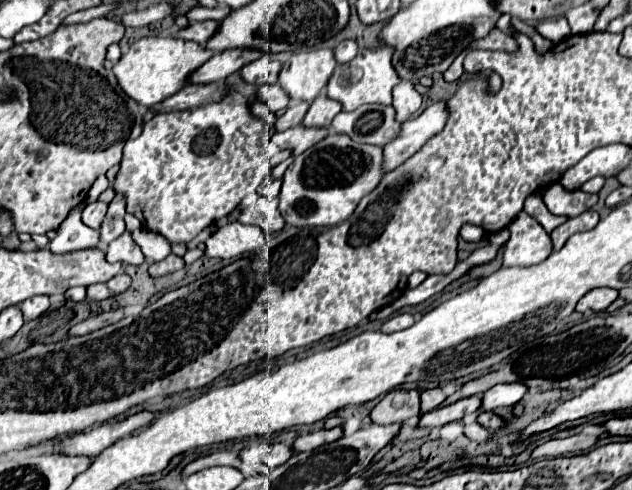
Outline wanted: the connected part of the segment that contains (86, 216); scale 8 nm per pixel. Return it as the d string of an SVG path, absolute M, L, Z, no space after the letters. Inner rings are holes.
M102 201L86 205L84 211L82 211L82 223L86 223L92 229L100 229L100 225L104 221L104 215L106 215L106 209L108 209L108 205L102 203Z

